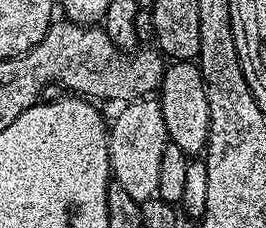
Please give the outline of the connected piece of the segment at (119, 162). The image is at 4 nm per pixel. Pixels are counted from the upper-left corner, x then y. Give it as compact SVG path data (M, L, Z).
M144 97L130 100L119 111L115 120L110 120L107 132L107 148L114 182L129 193L137 202L156 198L157 177L161 174L161 153L165 153L168 145L167 130L161 113L158 98Z

